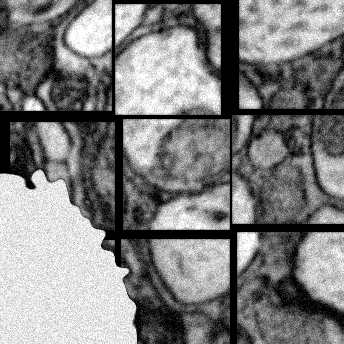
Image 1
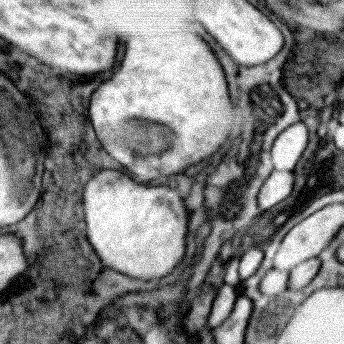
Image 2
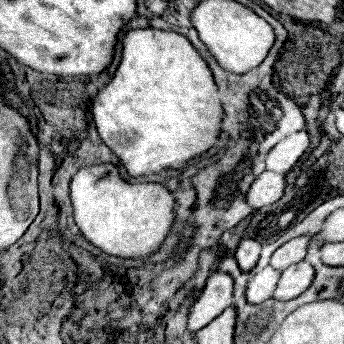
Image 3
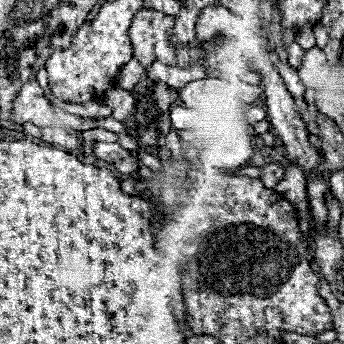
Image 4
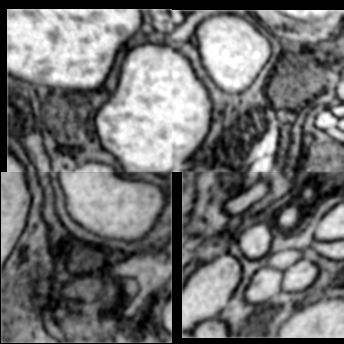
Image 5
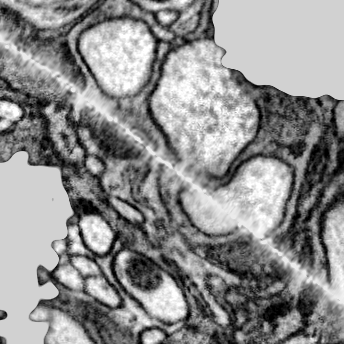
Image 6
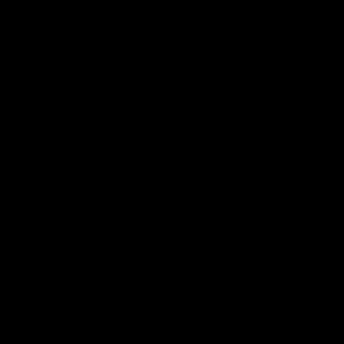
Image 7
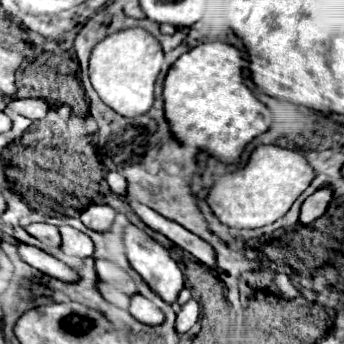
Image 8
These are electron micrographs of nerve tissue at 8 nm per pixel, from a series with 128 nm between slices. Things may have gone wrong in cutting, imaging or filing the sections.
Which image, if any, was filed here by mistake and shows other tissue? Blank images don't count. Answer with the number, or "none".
4

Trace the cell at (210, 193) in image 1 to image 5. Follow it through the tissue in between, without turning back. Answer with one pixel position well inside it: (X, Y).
(116, 208)

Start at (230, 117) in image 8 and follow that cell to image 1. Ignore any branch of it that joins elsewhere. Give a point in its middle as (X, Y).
(165, 73)

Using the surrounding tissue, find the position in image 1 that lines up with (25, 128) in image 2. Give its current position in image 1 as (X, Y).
(330, 127)

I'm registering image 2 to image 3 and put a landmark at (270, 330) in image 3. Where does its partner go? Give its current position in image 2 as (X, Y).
(268, 328)

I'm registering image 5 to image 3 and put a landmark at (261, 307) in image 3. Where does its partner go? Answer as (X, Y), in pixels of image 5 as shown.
(276, 301)

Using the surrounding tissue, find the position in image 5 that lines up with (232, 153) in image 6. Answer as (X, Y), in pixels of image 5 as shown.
(121, 157)

